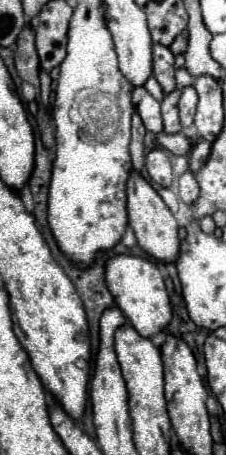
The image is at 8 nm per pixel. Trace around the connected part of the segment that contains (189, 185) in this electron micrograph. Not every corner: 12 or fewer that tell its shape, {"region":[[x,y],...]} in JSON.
{"region":[[192,172],[180,176],[180,196],[192,206],[200,188]]}

